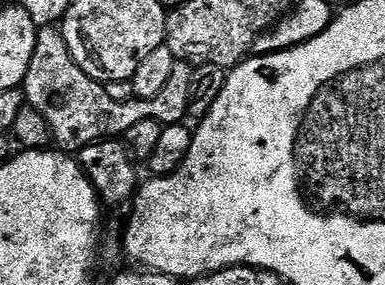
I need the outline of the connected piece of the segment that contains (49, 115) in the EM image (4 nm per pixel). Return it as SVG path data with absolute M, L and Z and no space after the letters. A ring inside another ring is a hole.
M57 26L39 27L36 49L32 49L32 61L22 82L25 102L44 121L50 130L50 138L63 152L77 153L102 139L125 137L128 129L141 123L156 121L163 127L181 123L190 111L190 94L194 91L195 68L189 63L175 62L168 85L156 93L154 99L131 98L131 103L121 103L109 95L107 88L97 79L88 77L80 65L74 63L68 45Z

